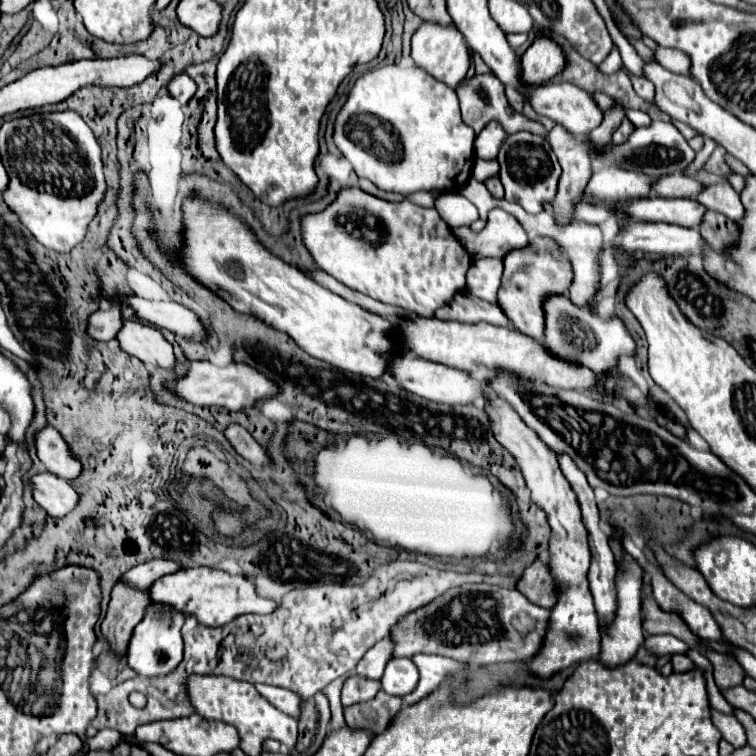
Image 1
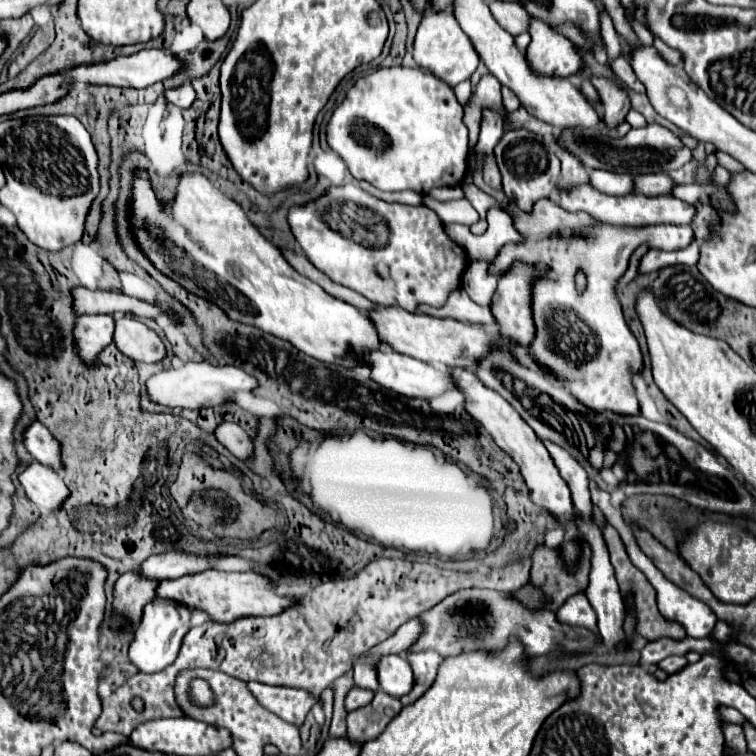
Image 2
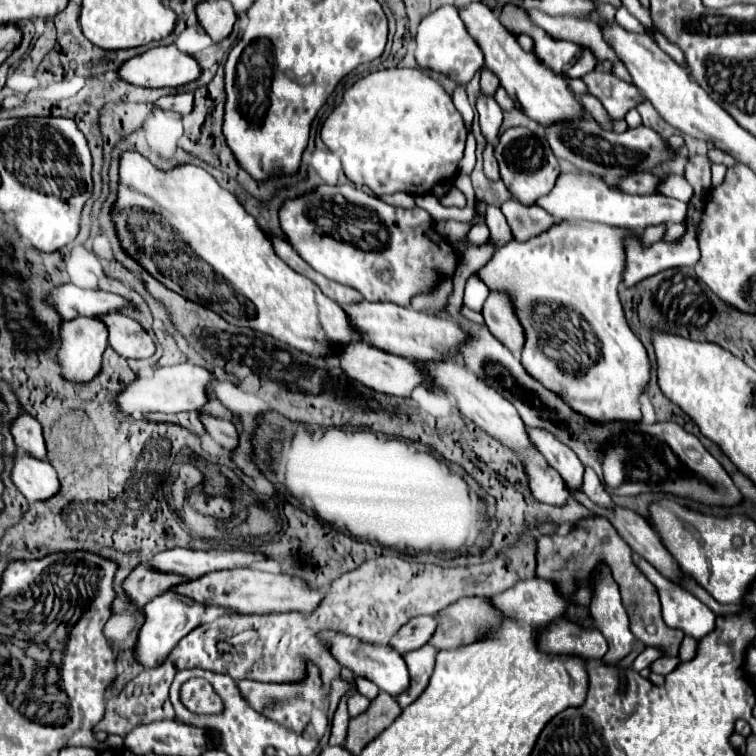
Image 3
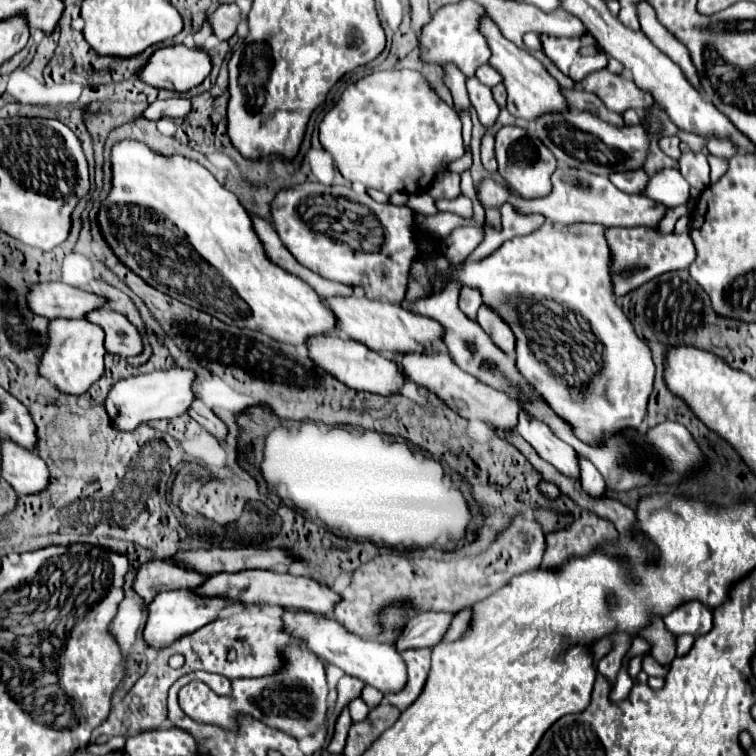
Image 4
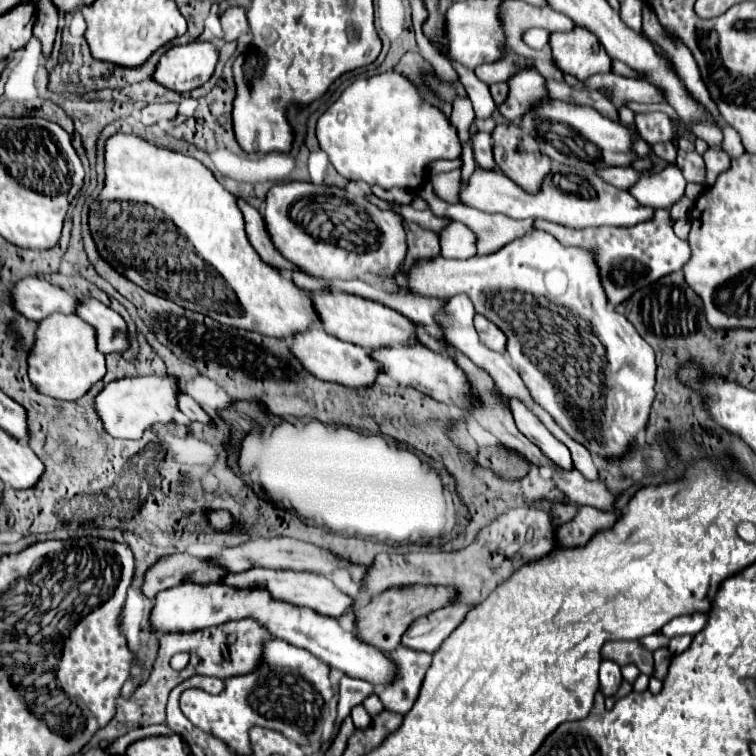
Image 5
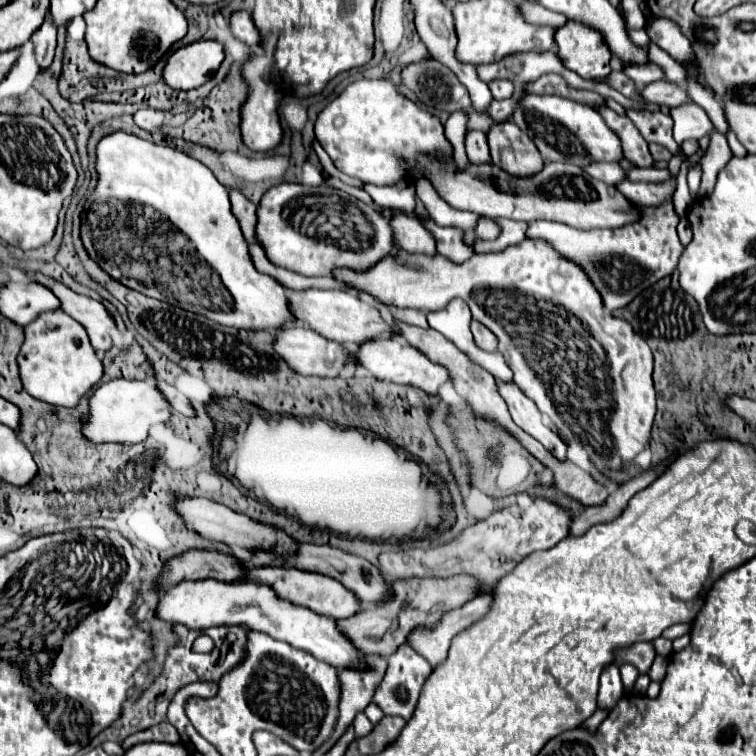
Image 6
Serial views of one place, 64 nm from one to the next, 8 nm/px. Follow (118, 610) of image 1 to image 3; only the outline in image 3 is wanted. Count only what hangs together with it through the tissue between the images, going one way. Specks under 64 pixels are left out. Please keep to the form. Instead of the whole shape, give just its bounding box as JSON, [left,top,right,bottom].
[124,562,190,606]

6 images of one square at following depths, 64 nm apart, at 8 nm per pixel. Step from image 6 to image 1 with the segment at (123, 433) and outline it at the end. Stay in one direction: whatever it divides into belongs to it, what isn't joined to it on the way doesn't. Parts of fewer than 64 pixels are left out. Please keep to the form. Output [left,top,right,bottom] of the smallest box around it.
[164,360,276,410]

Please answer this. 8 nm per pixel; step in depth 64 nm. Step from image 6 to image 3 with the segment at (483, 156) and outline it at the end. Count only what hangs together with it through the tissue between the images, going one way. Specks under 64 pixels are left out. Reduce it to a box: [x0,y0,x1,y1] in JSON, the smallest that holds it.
[484,144,500,180]

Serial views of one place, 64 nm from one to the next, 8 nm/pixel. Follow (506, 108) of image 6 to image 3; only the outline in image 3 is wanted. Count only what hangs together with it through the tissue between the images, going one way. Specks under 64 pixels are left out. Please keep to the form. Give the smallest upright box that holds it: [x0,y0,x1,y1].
[464,2,582,124]

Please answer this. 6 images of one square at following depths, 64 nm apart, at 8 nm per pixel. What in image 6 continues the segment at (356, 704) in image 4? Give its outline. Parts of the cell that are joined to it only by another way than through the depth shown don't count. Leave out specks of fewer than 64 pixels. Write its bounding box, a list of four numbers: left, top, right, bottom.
[354,712,372,738]

